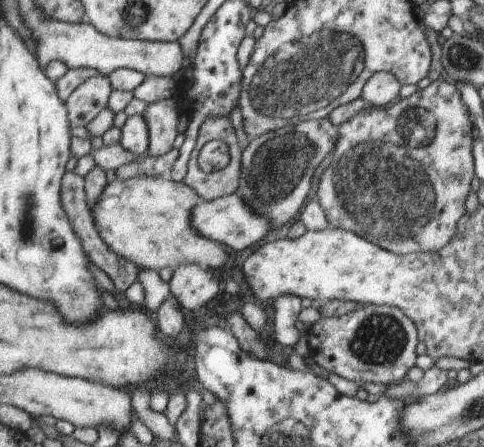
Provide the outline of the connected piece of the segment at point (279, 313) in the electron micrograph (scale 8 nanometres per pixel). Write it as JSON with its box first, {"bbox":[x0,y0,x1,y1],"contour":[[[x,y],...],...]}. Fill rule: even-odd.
{"bbox":[272,295,302,347],"contour":[[[281,295],[273,300],[274,316],[272,327],[274,327],[274,339],[282,347],[293,347],[298,338],[294,322],[302,309],[300,298],[295,295]]]}

